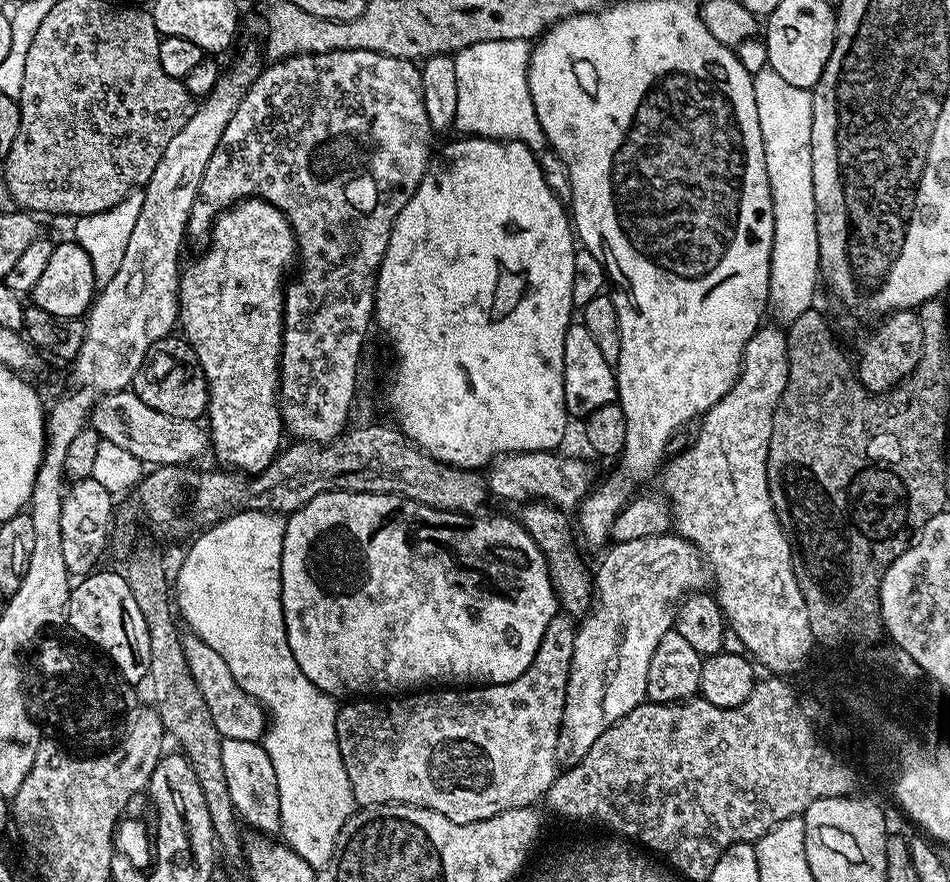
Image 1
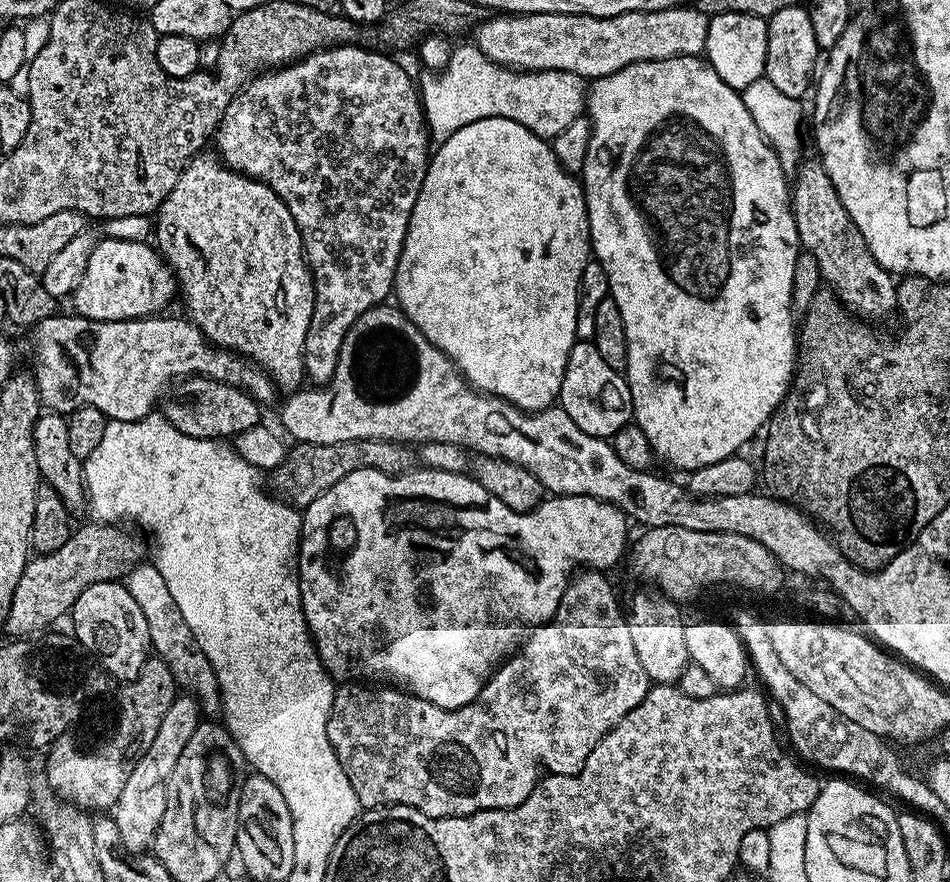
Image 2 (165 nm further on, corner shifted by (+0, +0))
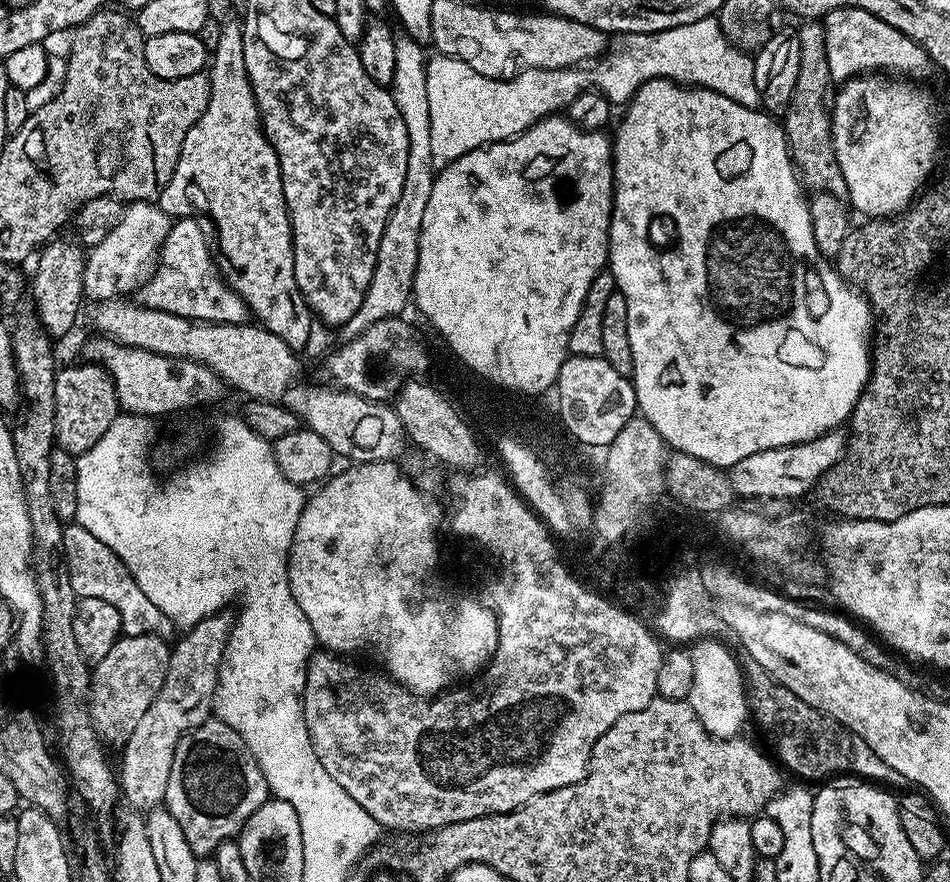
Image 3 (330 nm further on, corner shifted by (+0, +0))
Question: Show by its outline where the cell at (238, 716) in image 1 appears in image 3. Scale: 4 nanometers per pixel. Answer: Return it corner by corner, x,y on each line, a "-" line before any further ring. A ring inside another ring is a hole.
75,522
69,523
64,529
62,556
77,597
102,598
102,602
110,602
110,606
114,606
120,615
123,635
171,637
171,632
174,632
172,619
162,614
162,610
158,610
150,598
146,598
146,590
142,590
131,568
124,564
118,554
114,554
114,550
110,550
110,546
106,546
106,542
98,542
90,530

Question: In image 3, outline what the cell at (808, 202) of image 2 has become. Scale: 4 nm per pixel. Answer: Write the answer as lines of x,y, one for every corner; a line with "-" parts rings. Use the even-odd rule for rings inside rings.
804,22
799,26
801,28
796,32
800,43
798,82
794,82
794,94
790,94
788,111
782,116
788,153
792,155
801,185
809,193
829,192
844,198
848,195
848,187
846,178
842,178
842,166
838,166
832,141
832,105
836,103
837,89
830,78
830,65
826,62
824,26
820,22

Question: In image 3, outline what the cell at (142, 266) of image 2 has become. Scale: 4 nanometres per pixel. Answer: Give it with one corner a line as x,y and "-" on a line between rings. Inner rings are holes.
180,218
180,219
177,219
175,221
175,223
173,223
172,229
170,231
168,231
168,237
166,237
164,240
164,246
160,250
160,255
158,257
158,263
157,263
155,270
152,271
152,277
144,285
142,285
141,288
139,288
139,290
135,293
134,299
135,299
136,303
141,304
142,306
146,306
150,310
166,310
166,314
178,314
182,318
190,318
191,320
201,320
202,322
210,322
211,324
243,324
243,323
245,323
245,321
247,321
249,319
249,316
250,316
248,307
245,306
244,299
242,299
242,297
238,293
236,293
236,291
233,290
231,288
231,286
229,286
227,280
224,279
224,277
218,267
217,261
214,259
214,252
213,252
213,260
212,260
212,252
210,249
208,249
208,240
206,237
204,237
204,228
202,225
199,224
198,221
199,221
199,219
196,219
196,218

